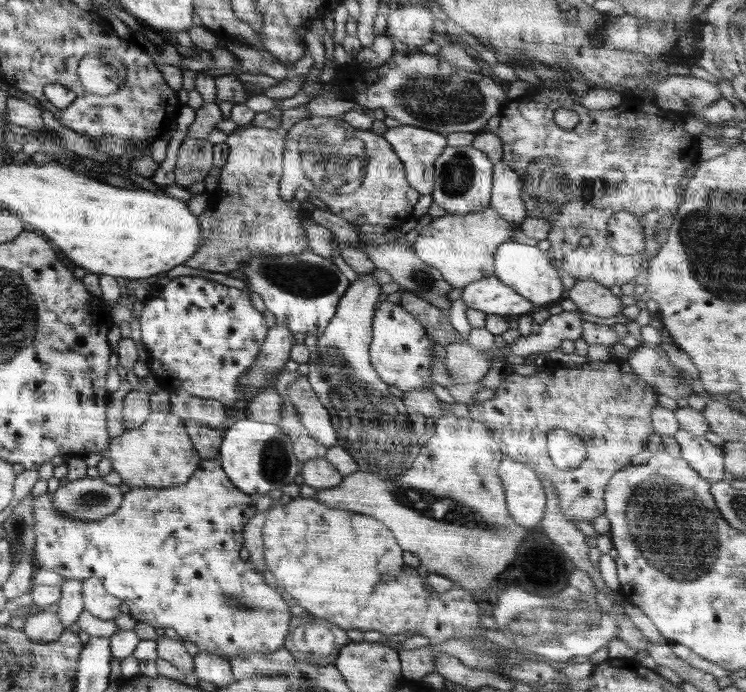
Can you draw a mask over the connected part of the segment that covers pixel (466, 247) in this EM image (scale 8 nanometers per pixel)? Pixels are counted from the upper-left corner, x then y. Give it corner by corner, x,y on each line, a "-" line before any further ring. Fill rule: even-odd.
491,206
482,212
465,215
446,213
422,227
414,244
418,258
442,274
442,279
454,289
465,288
468,284
486,277
494,277
494,253
505,242
514,242
514,230
521,223
504,220

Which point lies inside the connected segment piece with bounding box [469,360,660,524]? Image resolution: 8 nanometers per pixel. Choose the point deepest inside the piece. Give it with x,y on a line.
606,404

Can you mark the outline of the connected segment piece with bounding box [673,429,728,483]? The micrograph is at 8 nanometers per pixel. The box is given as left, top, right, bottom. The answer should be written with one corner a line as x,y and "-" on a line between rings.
678,429
673,436
680,445
681,457
690,463
709,483
728,478
723,463
723,450
702,436

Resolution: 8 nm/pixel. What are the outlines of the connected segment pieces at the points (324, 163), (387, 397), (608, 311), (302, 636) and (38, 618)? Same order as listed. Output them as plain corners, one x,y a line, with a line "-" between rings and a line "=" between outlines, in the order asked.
312,115
287,130
280,196
284,200
290,200
294,198
296,189
306,190
321,208
337,214
356,228
363,224
380,224
386,225
390,230
414,218
414,204
421,195
410,186
405,177
403,162
382,135
375,134
371,129
357,129
338,115
333,118
=
371,273
360,275
358,280
350,283
350,287
338,304
336,315
330,320
326,331
318,337
318,344
310,350
309,372
306,378
311,384
317,399
326,408
332,420
332,426
337,432
337,442
354,459
362,472
367,472
383,479
397,479
405,473
420,452
421,446
412,434
412,422
408,418
402,400
392,396
388,385
382,382
380,375
374,370
369,357
369,348
373,338
373,319
378,297
381,295
381,285
374,281
=
578,280
570,288
565,297
574,301
582,314
600,318
611,318
622,313
624,306
620,298
611,294
608,287
594,282
594,280
=
293,617
285,647
299,661
313,660
316,665
333,664
340,649
351,640
339,626
324,626
326,622
300,622
=
44,610
30,616
22,631
31,641
48,643
56,640
65,629
57,612

